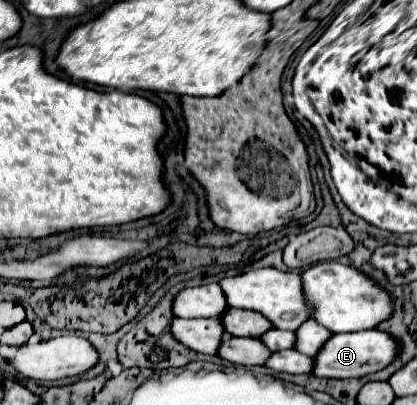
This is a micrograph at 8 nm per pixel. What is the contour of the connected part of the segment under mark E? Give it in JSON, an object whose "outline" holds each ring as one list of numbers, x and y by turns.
{"outline":[[363,330,363,332,351,332,351,334,335,334,317,354,315,358,315,370,313,376,321,378,361,378,367,374,375,374,389,364,395,362,399,356,399,340,391,336,389,332,381,330]]}

